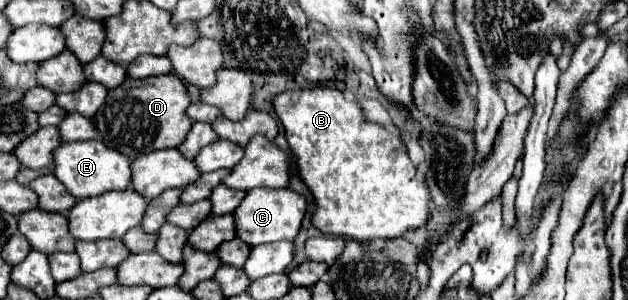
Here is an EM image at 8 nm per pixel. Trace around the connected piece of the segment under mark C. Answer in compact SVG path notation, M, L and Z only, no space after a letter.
M251 189L243 197L241 205L233 211L235 233L247 245L275 243L275 241L293 241L299 233L303 215L305 215L305 197L291 189Z

